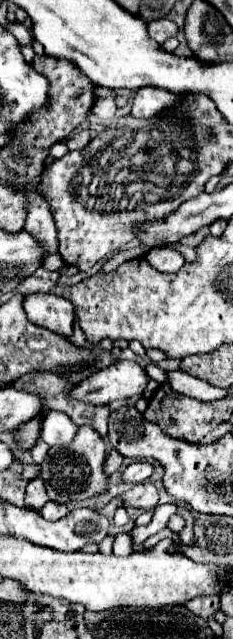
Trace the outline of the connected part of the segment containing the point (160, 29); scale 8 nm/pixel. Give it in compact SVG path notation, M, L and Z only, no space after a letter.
M168 18L148 22L148 34L150 34L158 44L164 44L168 38L174 38L176 32L178 32L178 26L176 26L172 20L168 20Z

